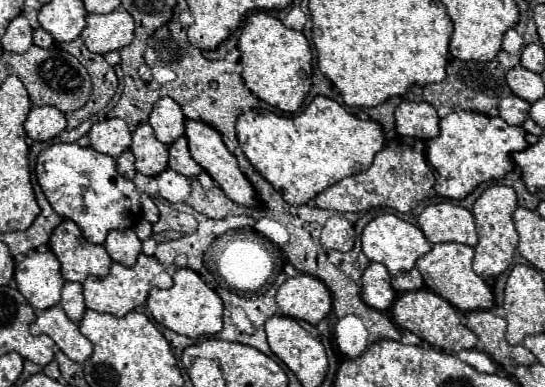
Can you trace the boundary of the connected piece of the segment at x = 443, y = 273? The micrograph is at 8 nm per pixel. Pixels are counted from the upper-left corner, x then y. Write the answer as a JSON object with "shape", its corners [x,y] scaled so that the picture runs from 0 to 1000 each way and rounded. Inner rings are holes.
{"shape":[[[802,628],[794,643],[765,669],[765,695],[780,726],[780,736],[820,773],[842,804],[872,804],[872,798],[901,798],[905,793],[905,757],[894,731],[868,705],[868,643],[850,628]]]}

